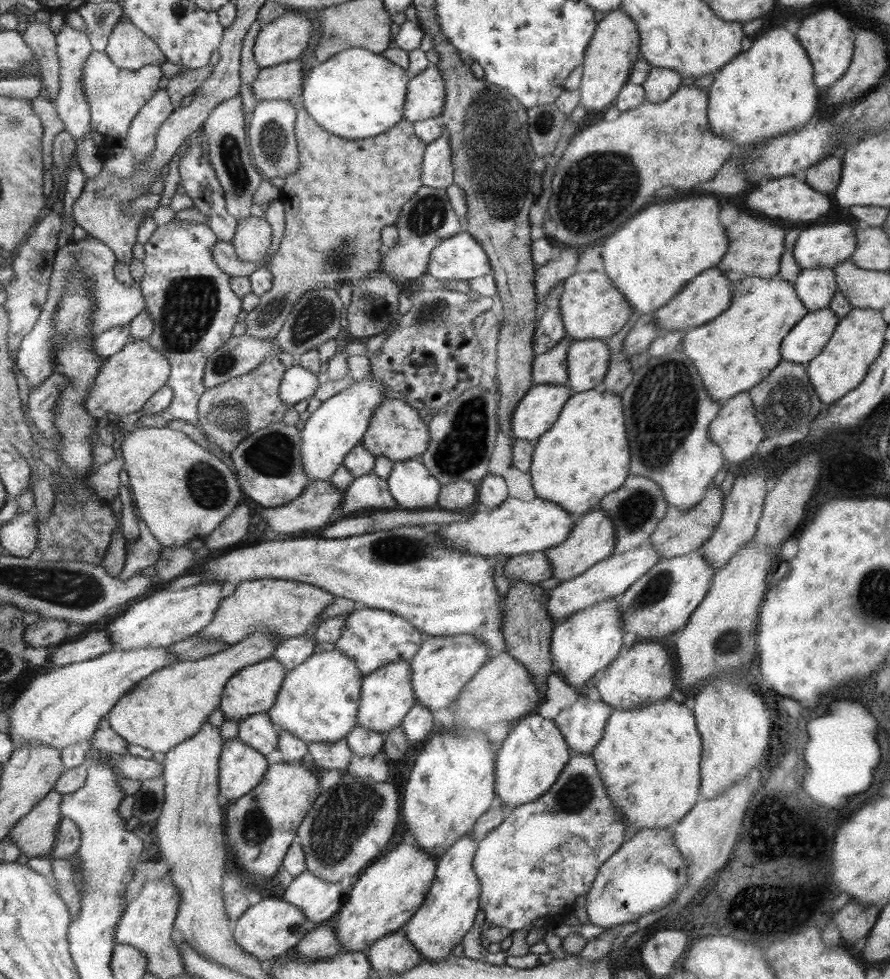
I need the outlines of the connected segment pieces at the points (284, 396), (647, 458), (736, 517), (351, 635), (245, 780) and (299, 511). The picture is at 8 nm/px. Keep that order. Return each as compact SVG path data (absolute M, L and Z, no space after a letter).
M293 364L282 377L279 397L288 406L294 406L300 400L312 398L318 387L317 375L299 364Z
M681 348L668 354L654 356L639 367L633 374L632 382L623 390L620 397L630 442L632 461L629 464L629 474L651 478L663 490L668 505L671 504L678 510L693 508L704 498L720 468L727 467L721 448L708 436L709 424L720 413L722 402L710 398L696 365Z
M758 466L745 473L744 476L735 478L732 490L723 500L720 522L717 524L712 536L700 546L701 554L707 558L714 570L717 571L719 568L726 566L741 546L753 540L771 483L768 479L768 473L769 470L766 467Z
M359 605L348 618L346 628L334 644L335 650L342 655L352 657L362 677L368 677L372 670L396 661L411 661L422 646L420 631L404 618L386 612Z
M239 738L224 741L219 762L218 786L223 801L248 794L266 774L268 762Z
M315 480L308 483L308 486L302 491L299 497L296 497L292 502L287 502L282 506L274 508L264 507L260 516L261 520L265 520L267 528L274 531L276 534L292 534L298 530L310 530L310 528L320 528L324 526L328 520L335 518L338 512L344 492L336 488L329 480Z

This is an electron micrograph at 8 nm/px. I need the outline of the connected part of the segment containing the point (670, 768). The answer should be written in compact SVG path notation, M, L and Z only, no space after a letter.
M672 697L641 706L636 710L613 710L608 717L602 738L592 750L597 771L607 790L608 798L623 814L623 822L630 828L669 828L702 800L700 794L700 761L702 739L693 712Z

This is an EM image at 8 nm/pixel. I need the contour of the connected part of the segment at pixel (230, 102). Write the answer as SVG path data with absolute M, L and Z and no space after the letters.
M239 93L213 108L203 122L203 131L208 136L211 166L225 193L226 211L237 221L251 216L253 196L262 180L262 175L253 164L249 144L246 142L246 118L242 109L242 97Z

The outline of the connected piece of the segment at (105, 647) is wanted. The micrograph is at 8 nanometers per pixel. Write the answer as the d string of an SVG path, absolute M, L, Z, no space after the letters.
M94 630L81 639L70 639L57 646L49 660L57 668L72 662L88 661L112 651L116 651L116 645L108 637L108 633Z

